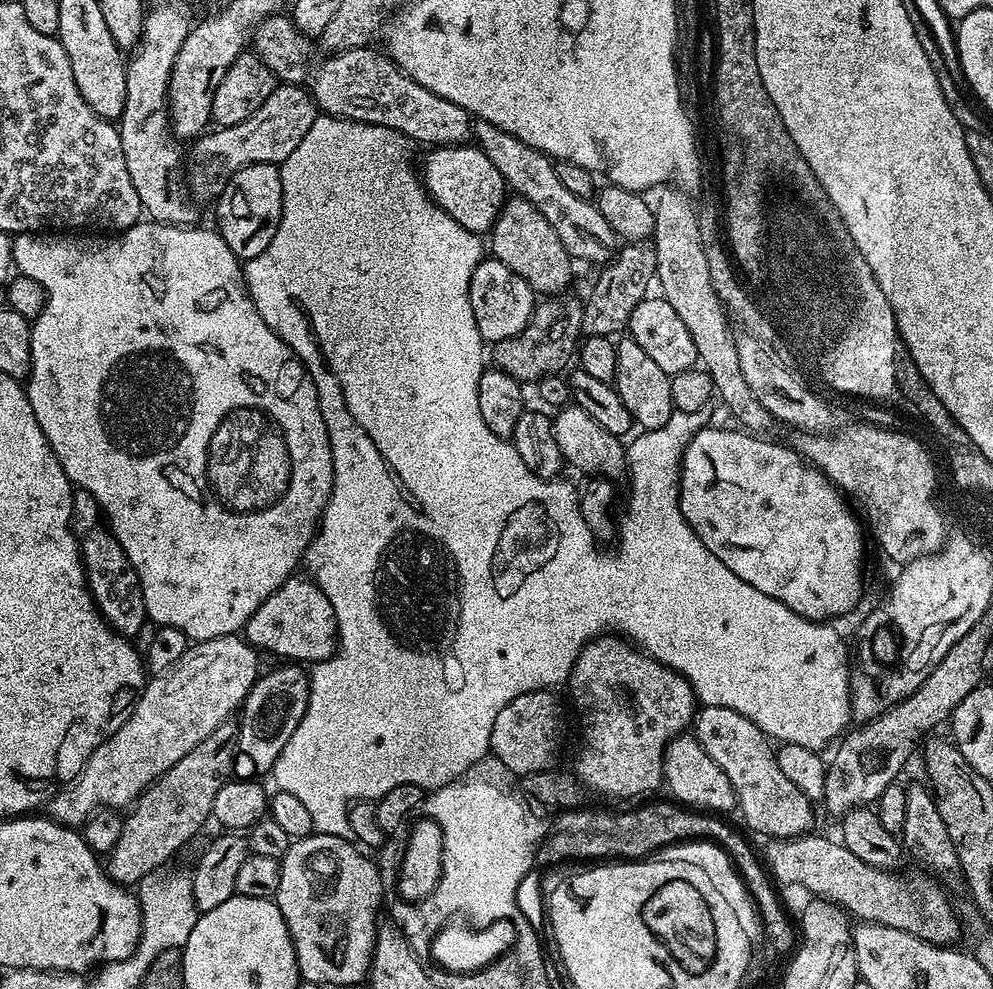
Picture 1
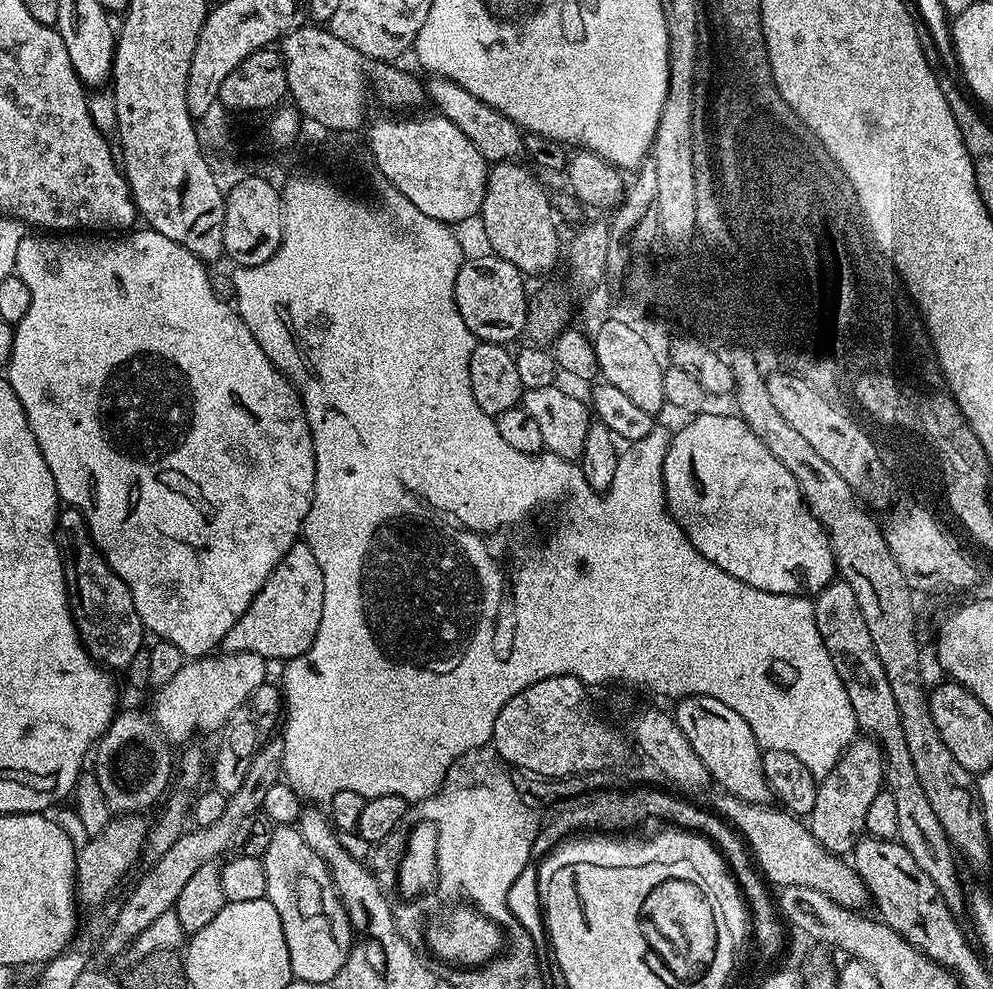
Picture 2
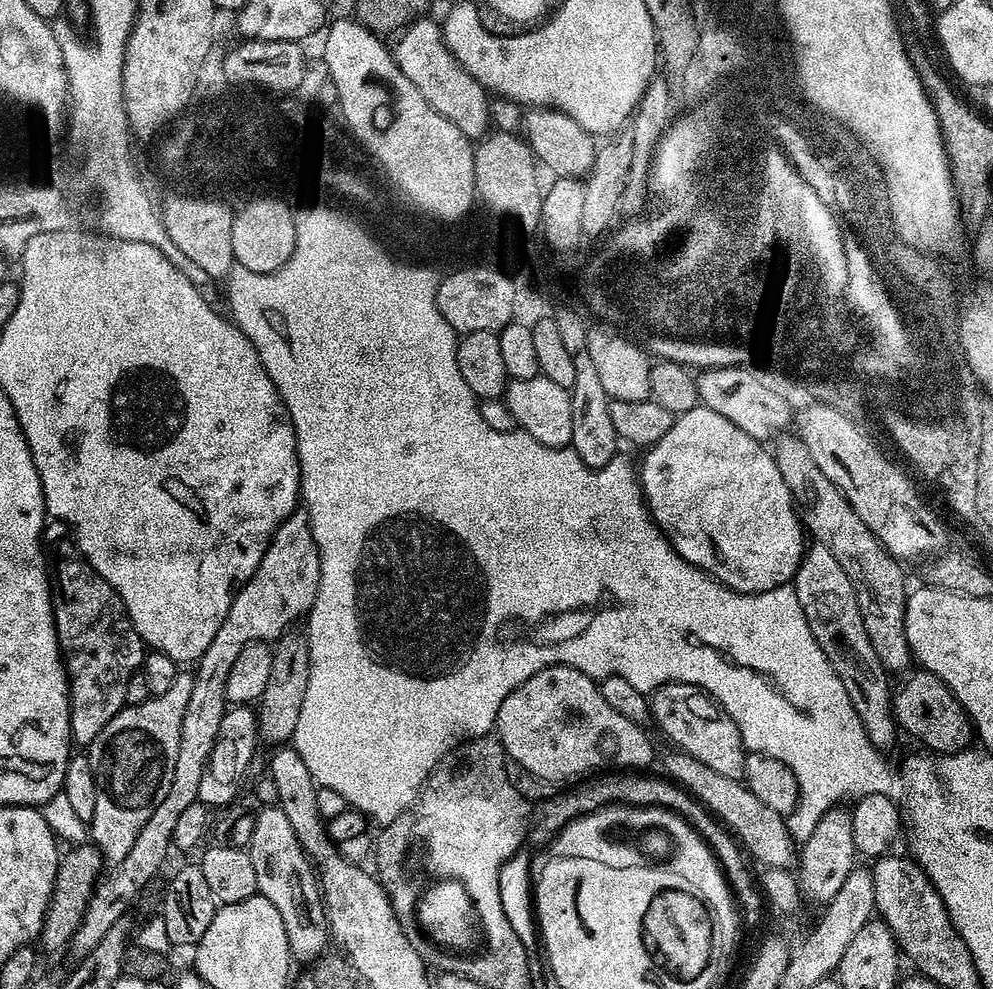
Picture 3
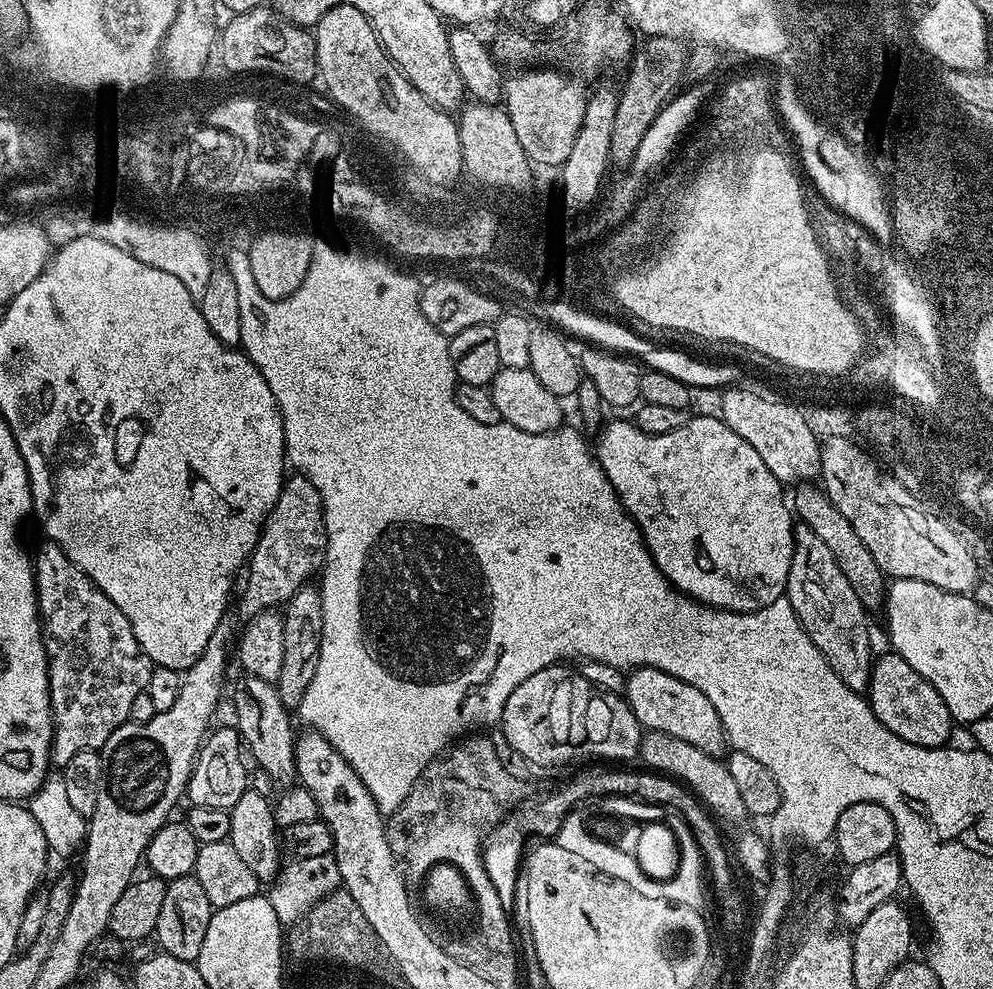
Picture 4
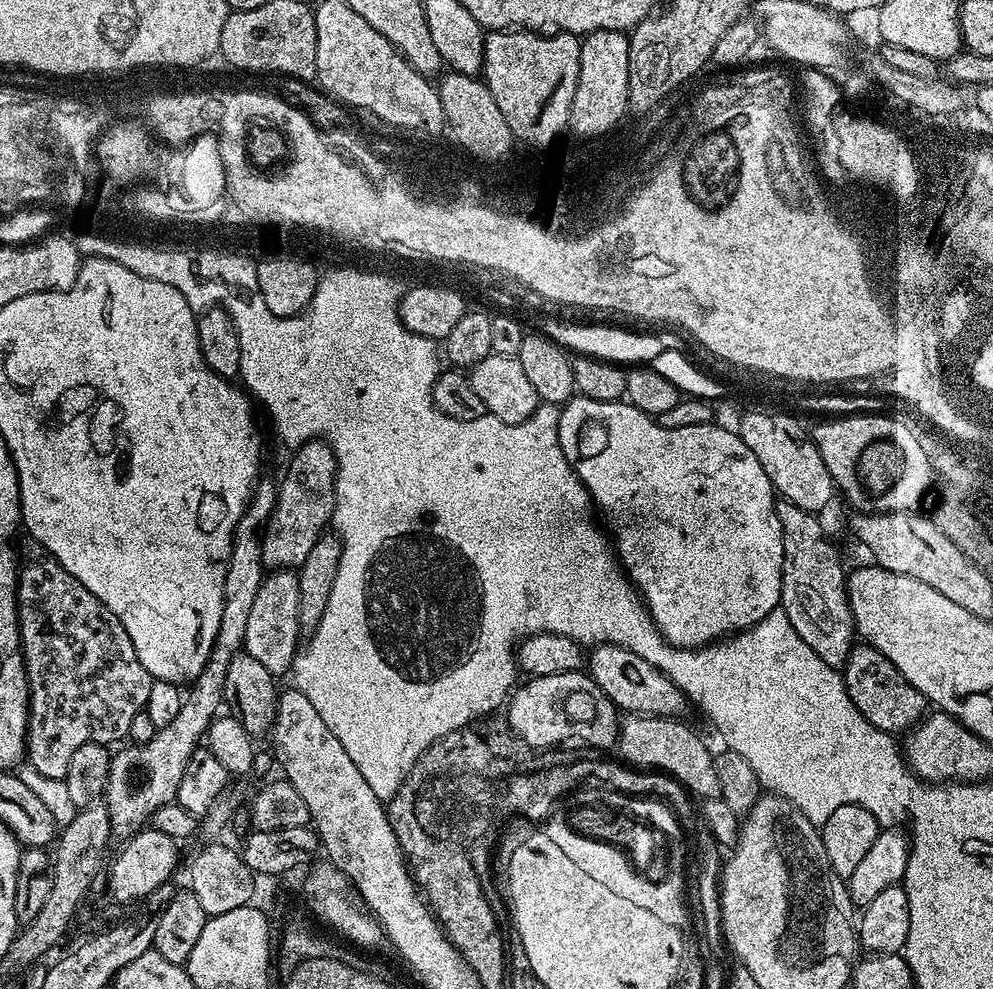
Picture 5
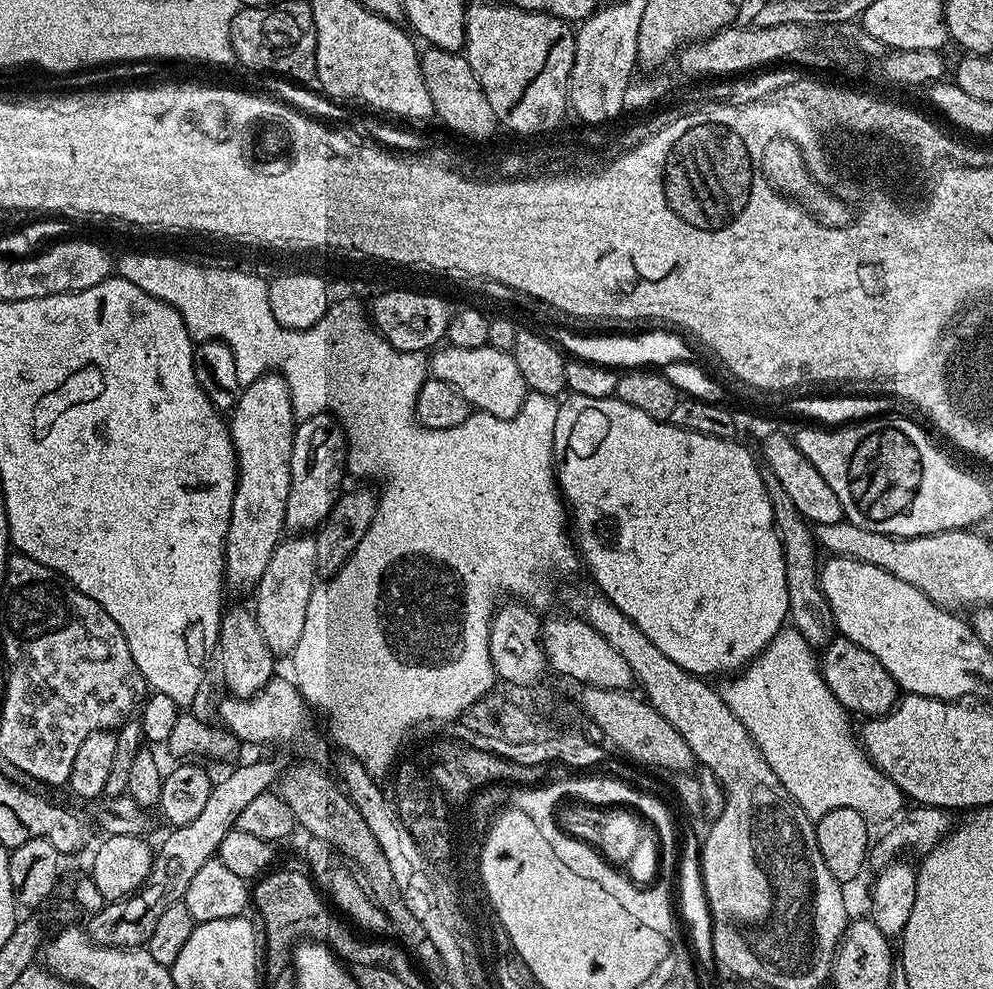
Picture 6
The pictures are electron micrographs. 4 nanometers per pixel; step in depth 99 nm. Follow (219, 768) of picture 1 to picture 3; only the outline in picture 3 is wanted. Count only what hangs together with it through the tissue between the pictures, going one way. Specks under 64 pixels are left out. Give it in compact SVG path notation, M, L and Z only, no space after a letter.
M91 842L78 844L67 849L68 853L59 857L54 878L54 890L50 894L48 909L44 915L44 925L38 937L41 949L48 952L60 952L72 943L72 936L78 930L82 918L88 909L88 903L94 889L101 883L100 871L106 868L104 855Z

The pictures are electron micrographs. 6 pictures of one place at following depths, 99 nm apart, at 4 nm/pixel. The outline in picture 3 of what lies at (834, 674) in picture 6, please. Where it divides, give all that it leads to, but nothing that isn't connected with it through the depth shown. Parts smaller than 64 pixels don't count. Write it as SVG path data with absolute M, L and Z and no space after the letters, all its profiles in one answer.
M912 670L901 680L904 681L896 684L892 693L892 714L897 725L903 731L905 728L914 739L921 740L929 753L965 751L971 745L968 743L974 740L974 729L951 690L933 672Z

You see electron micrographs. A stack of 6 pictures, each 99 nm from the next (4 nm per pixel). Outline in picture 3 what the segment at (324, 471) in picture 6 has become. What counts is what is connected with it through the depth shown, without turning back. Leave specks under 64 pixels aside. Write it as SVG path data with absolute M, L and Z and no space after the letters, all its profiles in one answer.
M297 510L276 527L272 541L268 543L267 550L262 554L262 562L258 562L251 578L239 585L222 626L218 626L218 634L214 634L210 646L206 646L206 650L195 665L192 679L194 690L190 690L190 702L186 702L186 714L182 714L182 726L178 738L178 758L174 762L174 779L170 782L170 794L166 794L166 798L162 798L161 804L154 809L154 814L150 814L146 826L142 826L142 831L134 841L134 846L130 846L130 854L126 854L124 861L111 869L112 874L109 878L107 875L103 883L93 891L86 914L82 918L78 930L72 936L70 952L73 952L76 958L83 958L86 954L90 954L90 950L94 950L94 946L98 946L98 942L102 942L102 937L110 931L110 926L114 926L114 922L123 920L129 915L128 907L135 902L136 895L159 874L160 867L168 860L168 851L173 851L172 839L174 838L174 826L178 826L178 817L185 812L186 806L190 806L195 800L198 800L198 786L202 782L202 774L208 768L210 750L214 750L214 738L218 738L218 726L222 726L222 718L225 714L223 707L216 708L216 696L218 698L224 696L226 678L230 678L230 670L234 666L238 654L247 644L279 640L283 632L289 631L295 625L292 624L295 620L303 621L314 606L314 598L319 589L320 547L314 542L314 534L308 525L307 515L303 511Z

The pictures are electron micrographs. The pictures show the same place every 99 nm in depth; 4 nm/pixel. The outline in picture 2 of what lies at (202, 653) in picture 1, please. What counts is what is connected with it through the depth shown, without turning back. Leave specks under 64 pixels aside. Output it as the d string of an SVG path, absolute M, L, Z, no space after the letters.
M224 652L189 659L166 686L155 689L150 718L172 746L187 745L195 732L219 733L230 714L247 704L254 689L266 682L267 667L264 657L253 652Z

